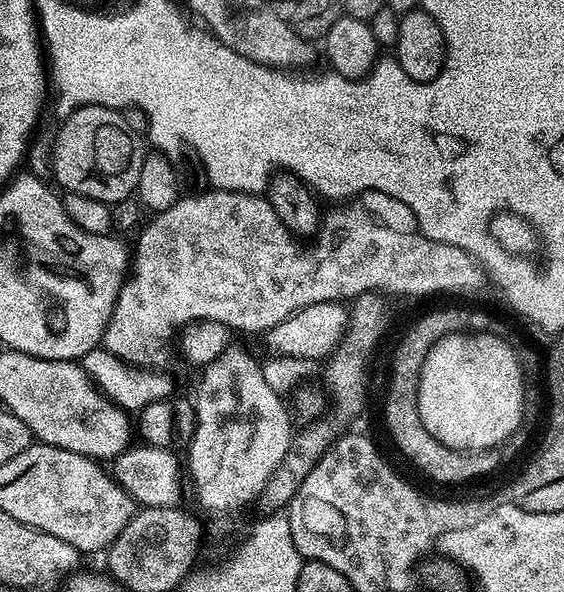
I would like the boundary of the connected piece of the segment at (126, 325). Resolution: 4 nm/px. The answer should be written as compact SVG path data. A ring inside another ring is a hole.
M211 189L210 191L206 191L207 193L199 193L196 197L186 197L186 195L180 196L175 205L169 207L167 210L163 212L156 212L154 216L151 218L152 221L142 226L138 230L137 236L139 238L136 239L135 245L133 241L133 256L129 261L129 276L124 280L123 286L121 287L121 291L119 292L119 298L117 299L117 303L113 307L113 315L109 319L109 323L107 324L107 329L103 333L103 339L101 342L102 348L107 349L113 355L117 355L117 359L121 359L126 365L132 367L138 367L143 371L151 371L156 367L163 367L163 365L167 361L167 356L170 355L171 349L173 353L173 346L177 341L177 334L182 330L183 326L193 322L193 321L216 321L217 323L221 323L222 325L227 326L228 329L232 331L238 331L240 329L243 333L259 333L259 335L266 334L268 329L272 329L273 327L277 327L277 323L281 323L285 319L289 319L296 313L297 311L301 311L305 307L309 307L313 303L325 303L326 301L337 301L340 303L350 302L355 297L361 295L363 292L373 292L378 291L380 294L389 295L389 293L400 293L403 297L431 297L434 293L471 293L474 289L479 289L483 285L483 281L485 282L485 270L482 265L479 264L475 258L468 255L468 253L462 249L461 247L453 247L449 243L441 243L440 241L430 241L428 237L424 237L422 233L418 231L412 231L412 233L398 233L395 229L390 229L387 225L378 225L377 222L374 221L373 218L370 217L369 214L366 213L365 210L362 209L361 206L355 205L359 203L343 203L338 207L331 207L331 209L322 214L321 224L319 227L319 232L317 236L314 238L313 243L315 245L311 245L308 249L302 249L300 242L294 237L290 231L285 227L285 223L281 223L281 219L277 219L277 211L273 211L273 207L271 206L271 202L267 200L266 196L256 195L254 193L234 193L233 191L225 191L224 189Z

